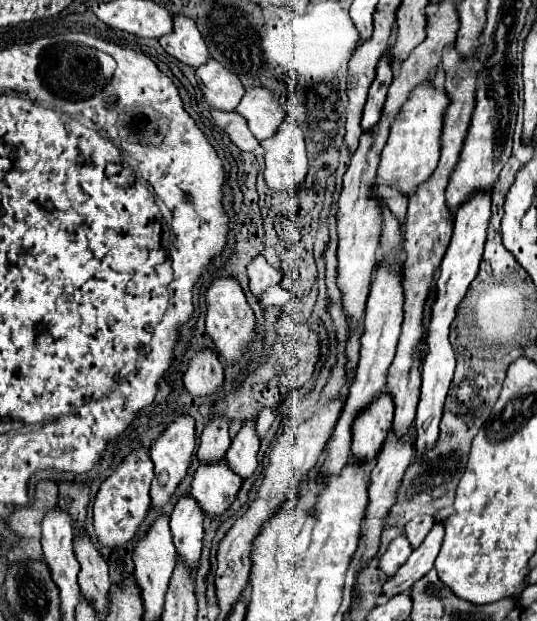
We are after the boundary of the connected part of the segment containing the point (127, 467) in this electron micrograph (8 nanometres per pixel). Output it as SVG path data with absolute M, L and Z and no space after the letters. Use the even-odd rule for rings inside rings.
M146 449L134 451L128 455L122 465L100 485L94 503L94 531L98 543L106 545L112 551L128 547L128 543L138 539L140 525L150 509L150 481L154 477L154 465Z

